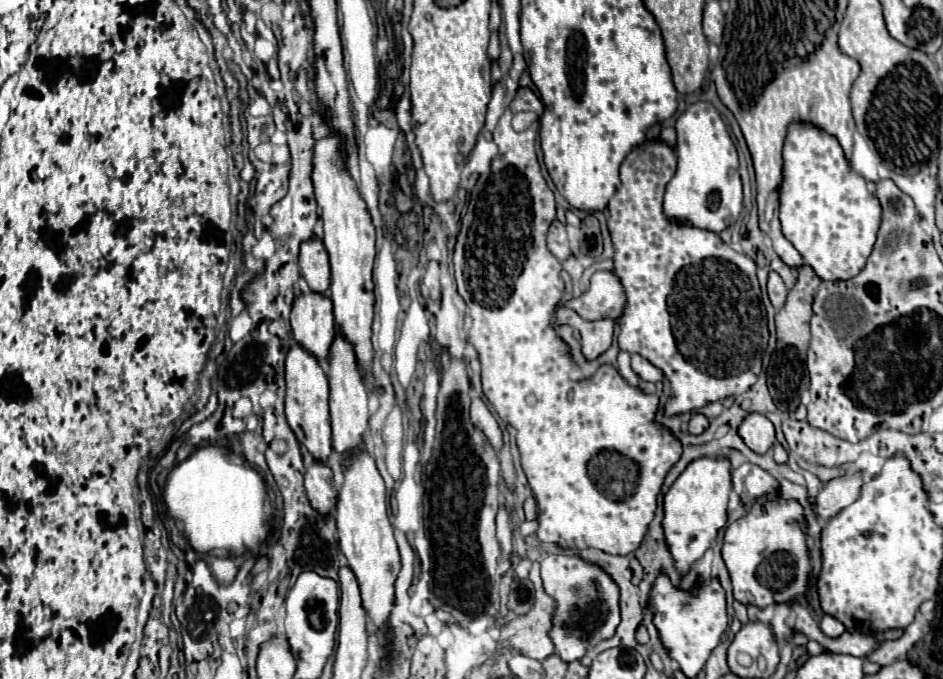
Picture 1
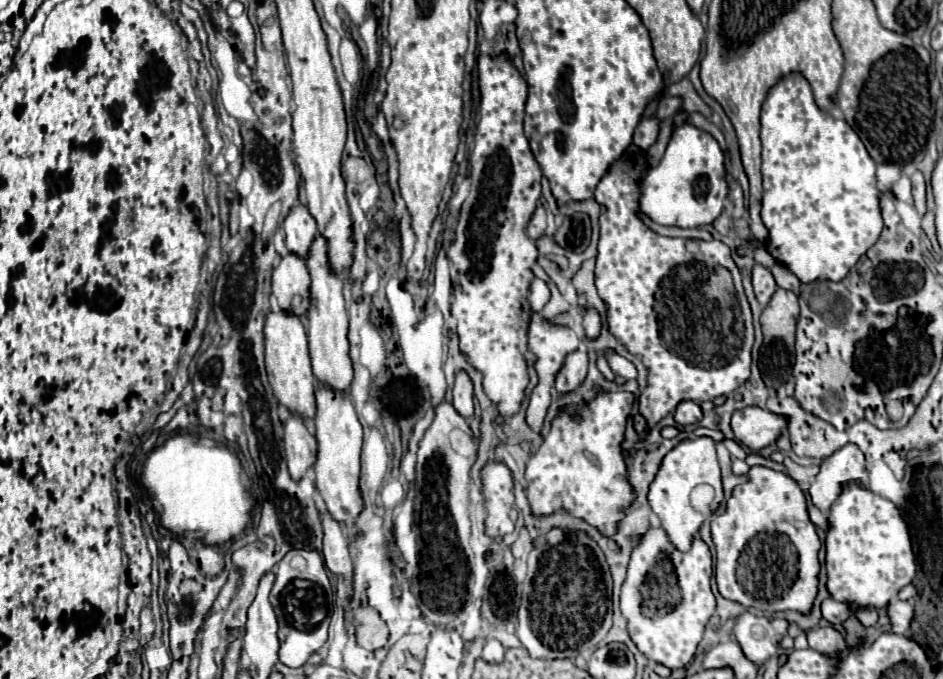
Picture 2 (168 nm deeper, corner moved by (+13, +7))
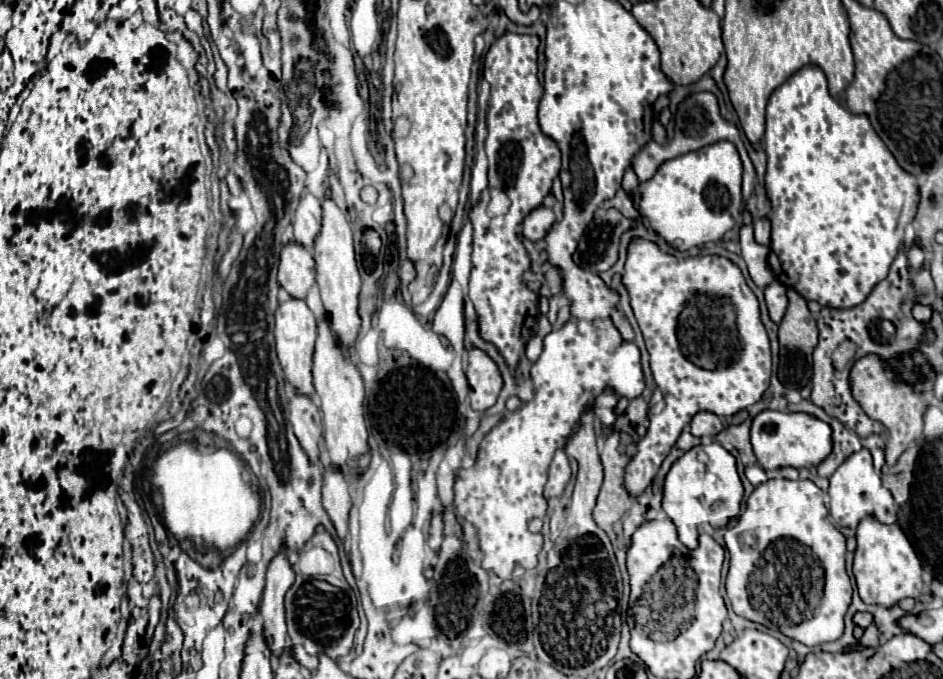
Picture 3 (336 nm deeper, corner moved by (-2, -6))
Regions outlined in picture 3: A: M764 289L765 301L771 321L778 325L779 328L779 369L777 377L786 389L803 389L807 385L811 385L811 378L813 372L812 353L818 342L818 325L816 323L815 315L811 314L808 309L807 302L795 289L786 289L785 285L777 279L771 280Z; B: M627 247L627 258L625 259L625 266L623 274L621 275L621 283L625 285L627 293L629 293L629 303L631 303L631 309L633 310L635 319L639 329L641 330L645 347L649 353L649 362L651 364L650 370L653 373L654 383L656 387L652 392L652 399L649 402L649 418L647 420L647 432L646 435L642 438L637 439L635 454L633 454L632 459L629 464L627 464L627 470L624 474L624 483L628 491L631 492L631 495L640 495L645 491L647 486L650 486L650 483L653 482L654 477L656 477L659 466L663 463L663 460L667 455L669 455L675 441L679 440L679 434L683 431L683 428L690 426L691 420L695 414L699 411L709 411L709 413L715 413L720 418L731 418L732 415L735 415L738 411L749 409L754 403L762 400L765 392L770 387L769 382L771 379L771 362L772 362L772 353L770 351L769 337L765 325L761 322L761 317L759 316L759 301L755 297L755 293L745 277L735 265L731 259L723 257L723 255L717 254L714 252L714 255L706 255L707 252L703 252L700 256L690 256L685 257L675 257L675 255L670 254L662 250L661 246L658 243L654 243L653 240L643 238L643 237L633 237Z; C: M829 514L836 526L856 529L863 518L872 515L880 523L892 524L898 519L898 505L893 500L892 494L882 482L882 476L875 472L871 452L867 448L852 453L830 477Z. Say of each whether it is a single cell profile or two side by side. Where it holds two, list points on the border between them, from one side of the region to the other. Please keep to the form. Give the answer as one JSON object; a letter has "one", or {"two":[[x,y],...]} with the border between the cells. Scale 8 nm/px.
{"A":{"two":[[787,289],[785,291],[787,306],[777,324]]},"B":"one","C":"one"}

